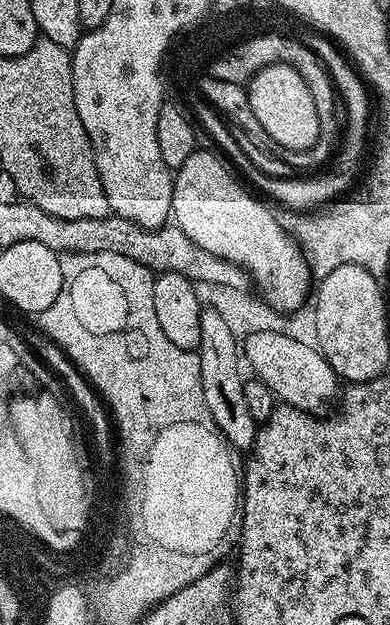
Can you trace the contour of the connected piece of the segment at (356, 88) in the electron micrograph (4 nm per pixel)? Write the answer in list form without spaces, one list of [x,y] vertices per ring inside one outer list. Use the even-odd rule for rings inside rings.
[[[312,33],[312,36],[306,39],[306,44],[326,68],[344,112],[345,121],[341,141],[337,153],[326,168],[307,175],[294,175],[298,177],[272,177],[264,173],[252,161],[251,157],[253,158],[253,156],[245,149],[245,146],[239,141],[233,130],[208,104],[202,101],[197,102],[197,116],[195,115],[197,122],[200,121],[201,123],[199,123],[199,126],[202,129],[204,127],[211,139],[220,147],[218,148],[219,152],[226,159],[227,157],[230,159],[229,164],[242,177],[244,175],[253,184],[250,184],[253,188],[258,187],[280,202],[278,204],[293,211],[310,211],[320,208],[347,194],[357,184],[365,166],[364,157],[368,139],[368,117],[370,115],[369,90],[358,71],[351,65],[351,62],[342,53],[341,55],[338,53],[336,49],[338,47],[329,38],[318,33]]]

